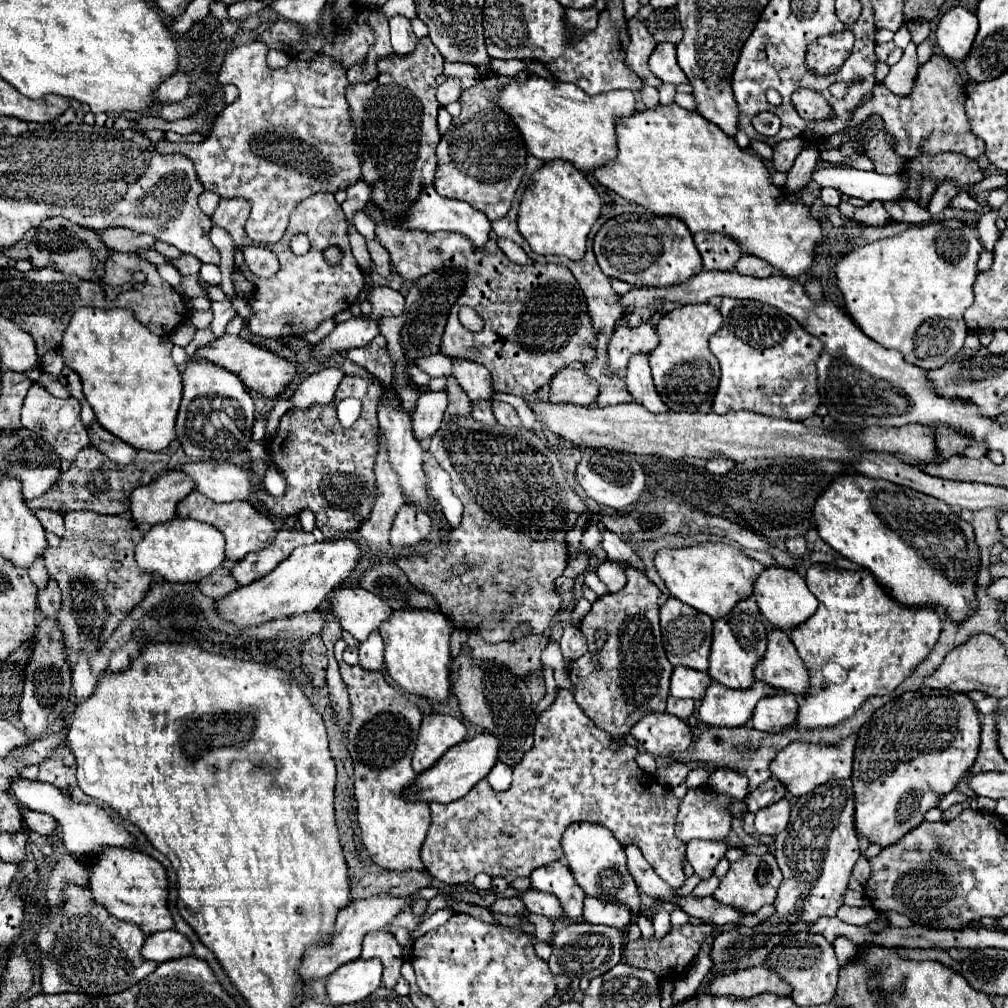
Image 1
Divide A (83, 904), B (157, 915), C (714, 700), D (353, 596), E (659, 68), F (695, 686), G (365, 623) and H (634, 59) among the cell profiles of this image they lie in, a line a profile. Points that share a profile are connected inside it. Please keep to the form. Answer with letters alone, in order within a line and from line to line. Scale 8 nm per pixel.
A
B
C
D G
E
F
H

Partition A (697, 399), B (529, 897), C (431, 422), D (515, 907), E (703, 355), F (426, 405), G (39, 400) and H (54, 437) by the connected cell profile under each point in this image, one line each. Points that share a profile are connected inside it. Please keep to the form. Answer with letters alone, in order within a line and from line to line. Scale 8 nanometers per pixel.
A E
B
C F
D
G H

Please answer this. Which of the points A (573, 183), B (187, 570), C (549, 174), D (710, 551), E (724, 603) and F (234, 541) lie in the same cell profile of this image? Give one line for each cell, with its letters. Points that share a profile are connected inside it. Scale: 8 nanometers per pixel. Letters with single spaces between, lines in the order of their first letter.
A C
B
D E
F

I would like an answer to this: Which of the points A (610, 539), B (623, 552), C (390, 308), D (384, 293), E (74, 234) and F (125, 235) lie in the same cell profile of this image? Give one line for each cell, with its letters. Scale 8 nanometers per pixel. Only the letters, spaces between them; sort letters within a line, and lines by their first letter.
A B
C D
E
F

